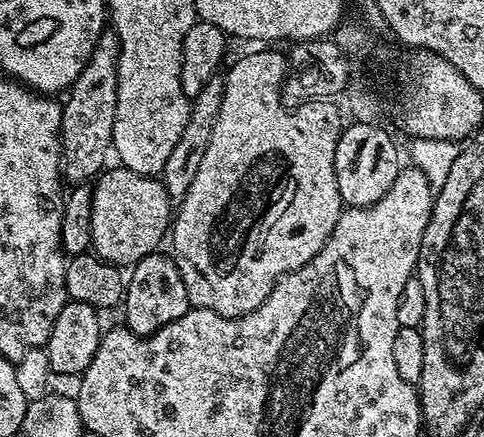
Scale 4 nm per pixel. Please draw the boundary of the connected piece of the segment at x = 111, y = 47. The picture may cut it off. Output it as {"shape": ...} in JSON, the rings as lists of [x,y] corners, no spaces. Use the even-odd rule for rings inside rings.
{"shape":[[[104,29],[85,68],[81,68],[81,76],[77,76],[77,80],[66,95],[67,102],[62,103],[63,177],[68,183],[86,183],[94,179],[108,165],[107,154],[109,158],[109,151],[113,146],[111,137],[117,112],[118,63],[119,37],[115,35],[113,29]]]}

